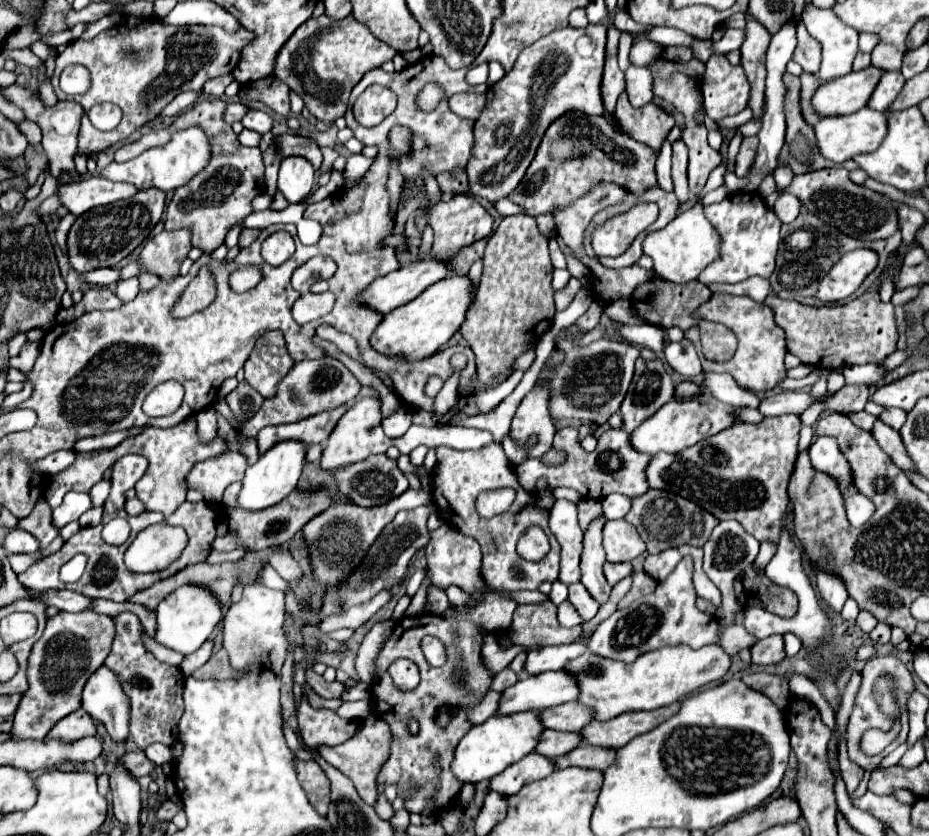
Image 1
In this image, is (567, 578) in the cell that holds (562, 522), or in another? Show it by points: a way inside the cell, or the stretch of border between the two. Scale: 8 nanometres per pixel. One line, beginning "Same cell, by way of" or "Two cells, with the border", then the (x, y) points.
Same cell, by way of (569, 550)

